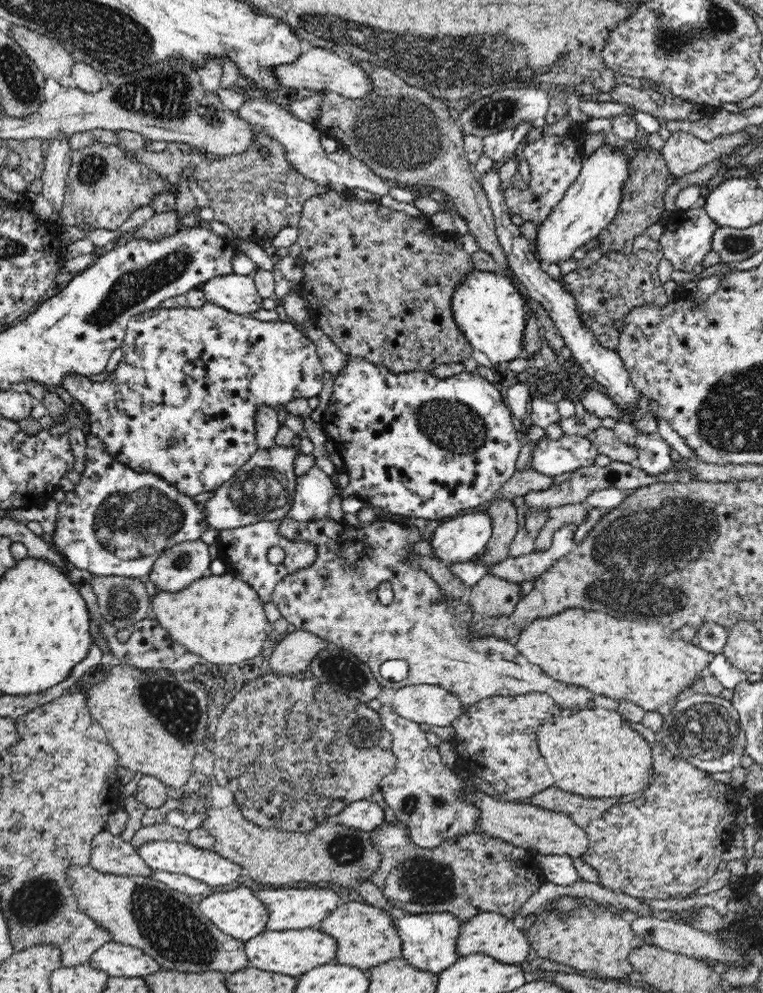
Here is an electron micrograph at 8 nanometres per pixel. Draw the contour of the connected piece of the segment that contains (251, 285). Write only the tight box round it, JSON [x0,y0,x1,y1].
[199,274,263,316]

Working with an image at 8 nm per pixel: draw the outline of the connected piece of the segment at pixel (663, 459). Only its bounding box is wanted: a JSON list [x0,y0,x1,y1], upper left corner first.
[633,431,673,476]

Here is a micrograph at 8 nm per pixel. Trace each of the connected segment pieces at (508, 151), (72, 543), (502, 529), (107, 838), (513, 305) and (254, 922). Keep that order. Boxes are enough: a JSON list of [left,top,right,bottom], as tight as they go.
[[482,121,530,168],[52,436,208,579],[478,499,519,574],[89,830,154,877],[453,271,528,365],[199,886,266,942]]

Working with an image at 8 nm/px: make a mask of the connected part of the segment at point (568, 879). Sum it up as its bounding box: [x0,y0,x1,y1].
[535,853,581,886]

